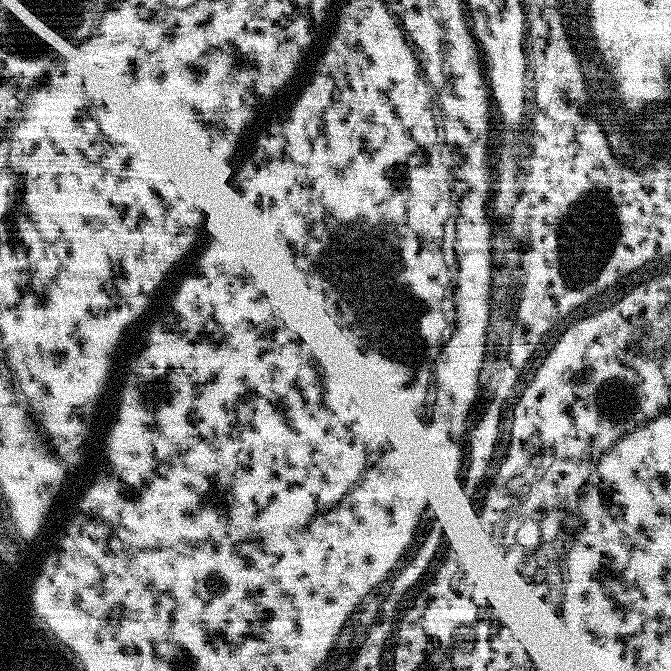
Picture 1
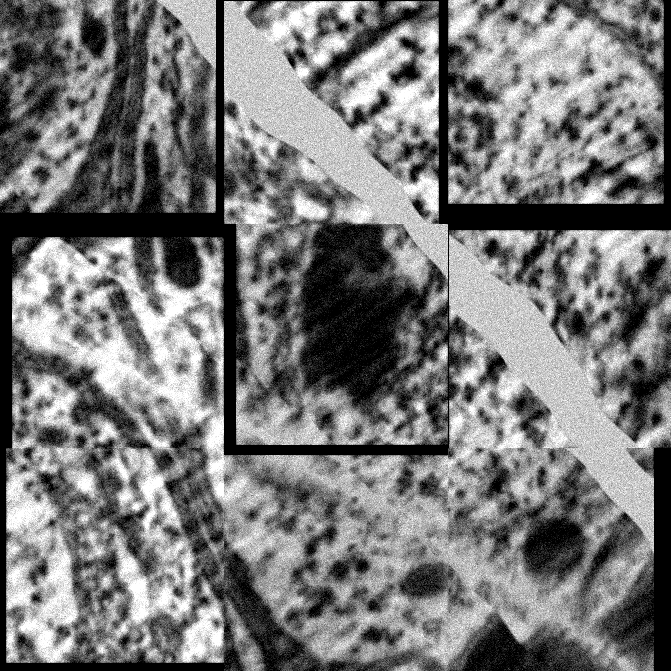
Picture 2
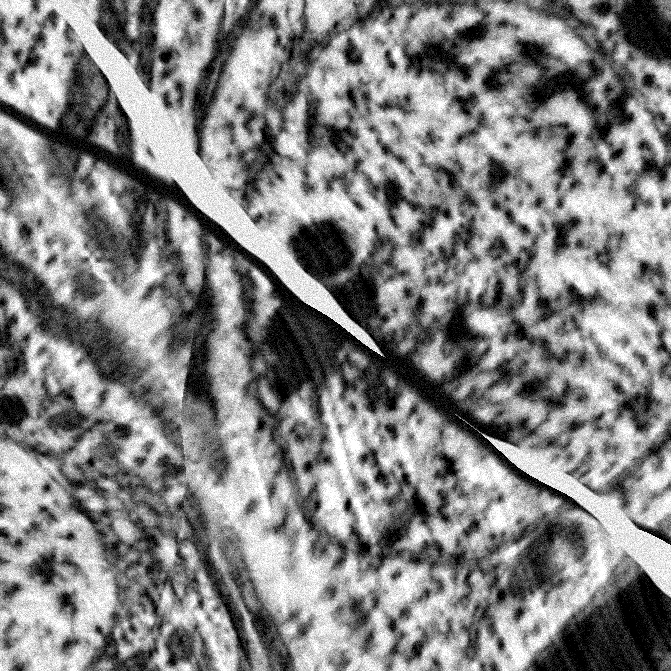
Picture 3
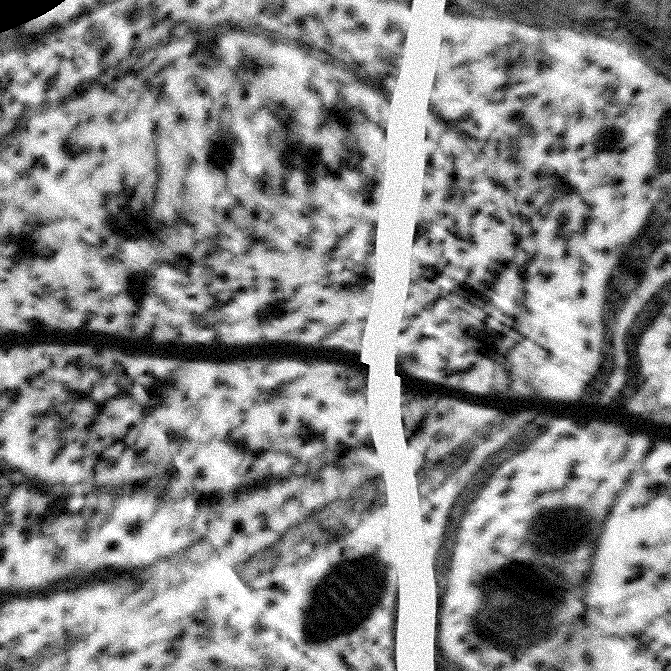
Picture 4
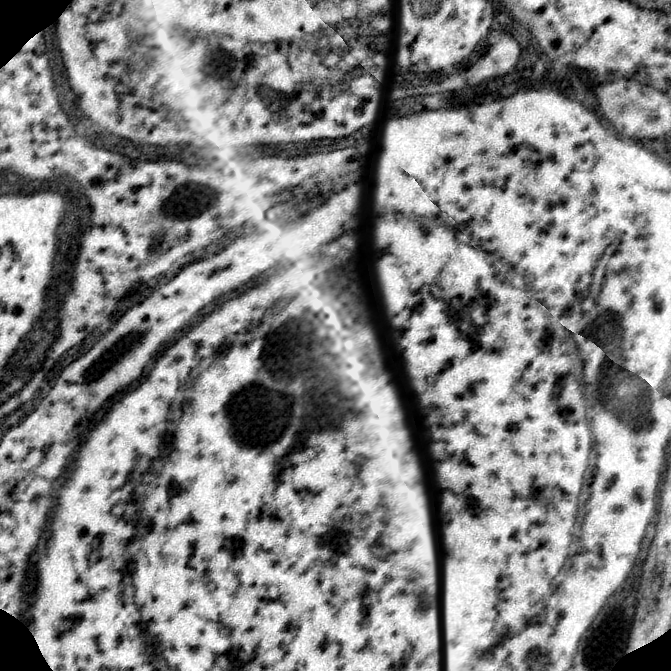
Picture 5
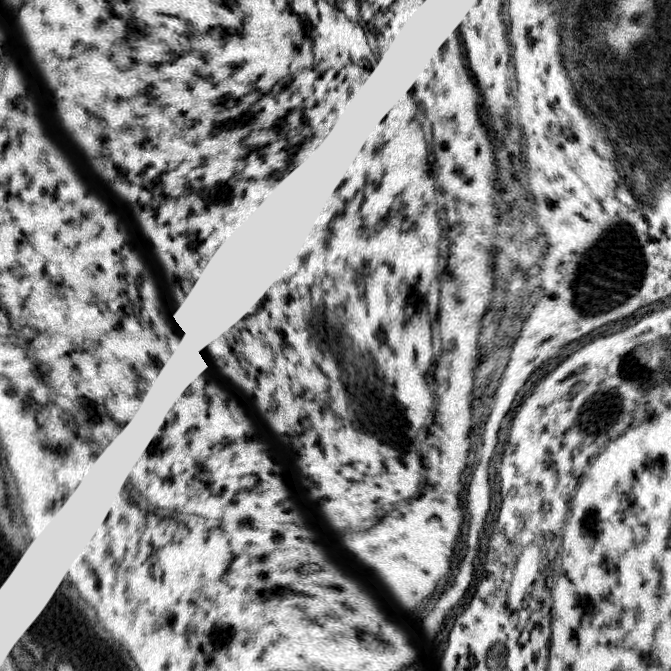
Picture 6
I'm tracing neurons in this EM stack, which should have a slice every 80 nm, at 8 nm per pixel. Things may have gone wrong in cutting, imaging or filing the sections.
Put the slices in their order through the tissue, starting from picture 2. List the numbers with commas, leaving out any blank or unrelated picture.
2, 5, 3, 1, 6, 4

